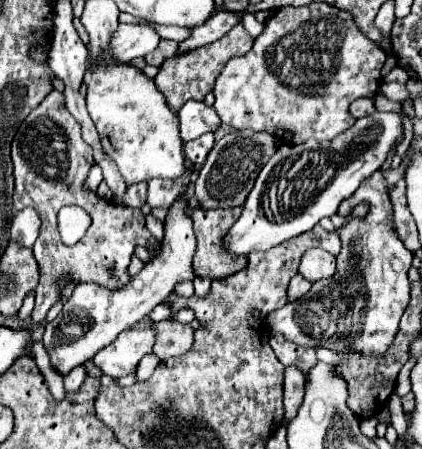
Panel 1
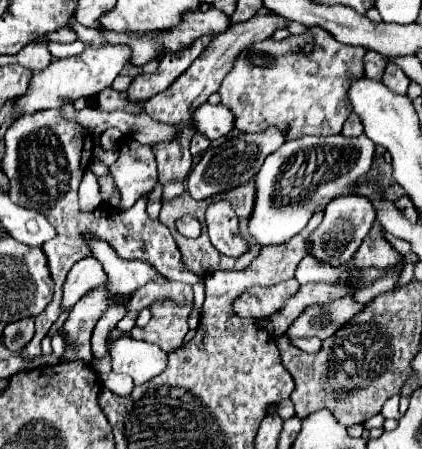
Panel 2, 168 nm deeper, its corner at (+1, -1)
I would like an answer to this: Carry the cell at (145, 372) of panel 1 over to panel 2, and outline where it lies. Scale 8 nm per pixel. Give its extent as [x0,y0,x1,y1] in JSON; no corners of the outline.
[101,372,135,396]

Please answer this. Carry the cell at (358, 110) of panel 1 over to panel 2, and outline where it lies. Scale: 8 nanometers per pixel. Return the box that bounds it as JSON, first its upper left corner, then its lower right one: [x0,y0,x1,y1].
[343,114,363,136]

